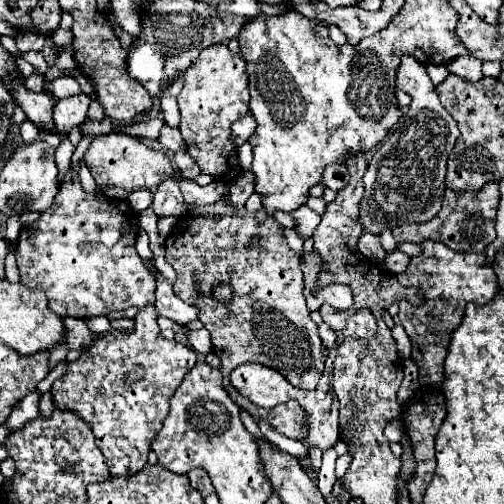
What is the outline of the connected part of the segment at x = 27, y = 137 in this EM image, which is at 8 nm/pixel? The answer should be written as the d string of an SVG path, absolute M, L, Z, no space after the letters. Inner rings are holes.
M25 119L19 130L24 143L31 143L38 137L38 128L30 120Z

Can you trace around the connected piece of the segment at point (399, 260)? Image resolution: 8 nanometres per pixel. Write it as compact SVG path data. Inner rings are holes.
M397 250L397 252L393 252L393 254L387 256L387 268L389 268L393 274L401 274L401 272L407 270L409 260L411 260L411 258L409 258L407 254L403 254L401 250Z

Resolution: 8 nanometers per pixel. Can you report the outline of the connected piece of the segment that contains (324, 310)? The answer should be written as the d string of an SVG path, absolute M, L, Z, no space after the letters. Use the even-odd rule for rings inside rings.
M321 306L321 316L323 316L323 322L327 322L335 332L339 332L345 328L345 322L351 316L351 310L341 312L341 310L333 310L331 306Z

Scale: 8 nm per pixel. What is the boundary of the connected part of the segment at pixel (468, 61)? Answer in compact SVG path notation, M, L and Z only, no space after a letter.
M459 56L447 64L447 70L451 74L457 74L465 78L467 82L479 82L483 78L481 74L481 62L475 60L473 56Z

